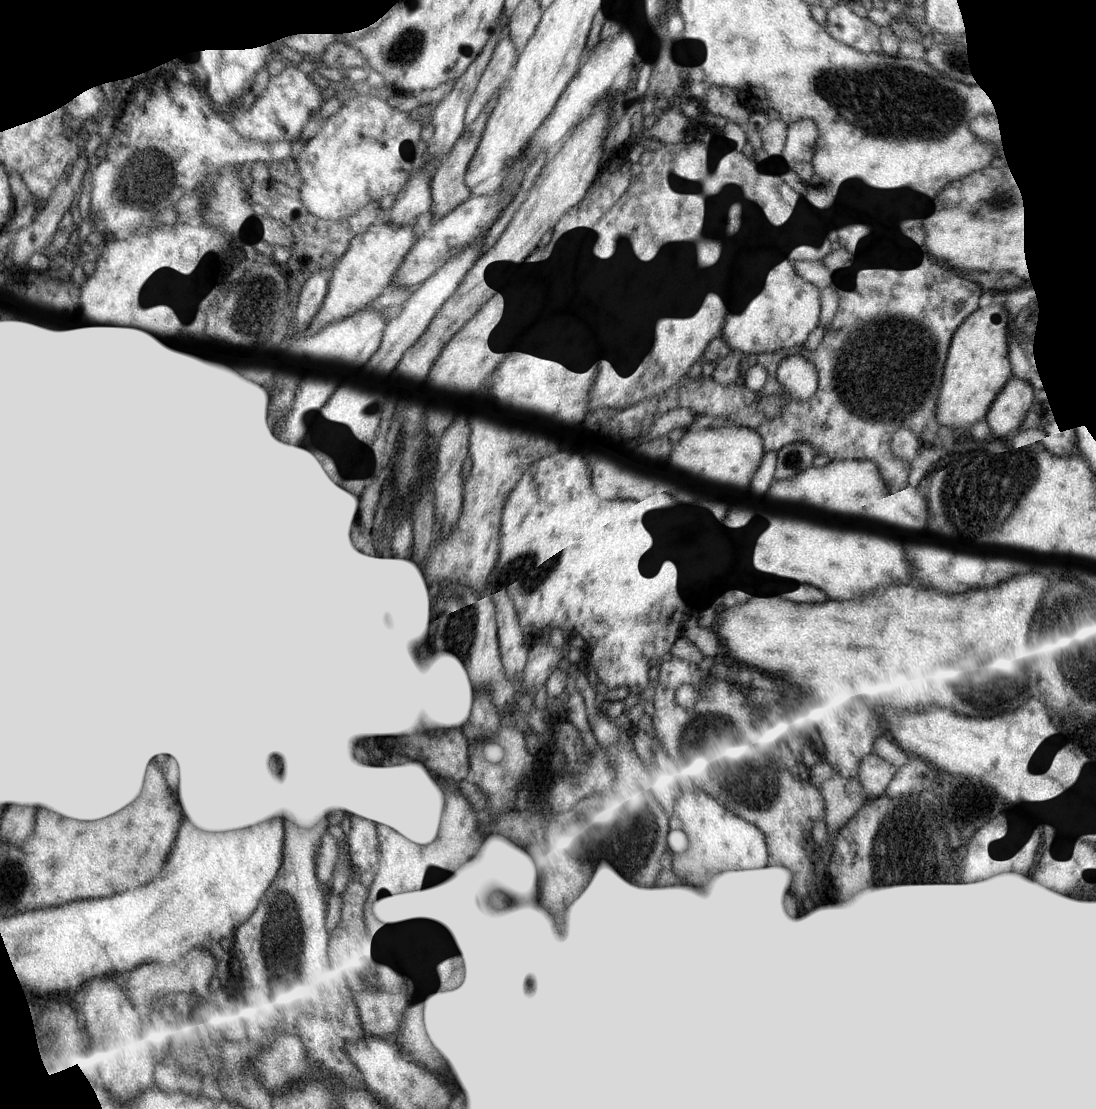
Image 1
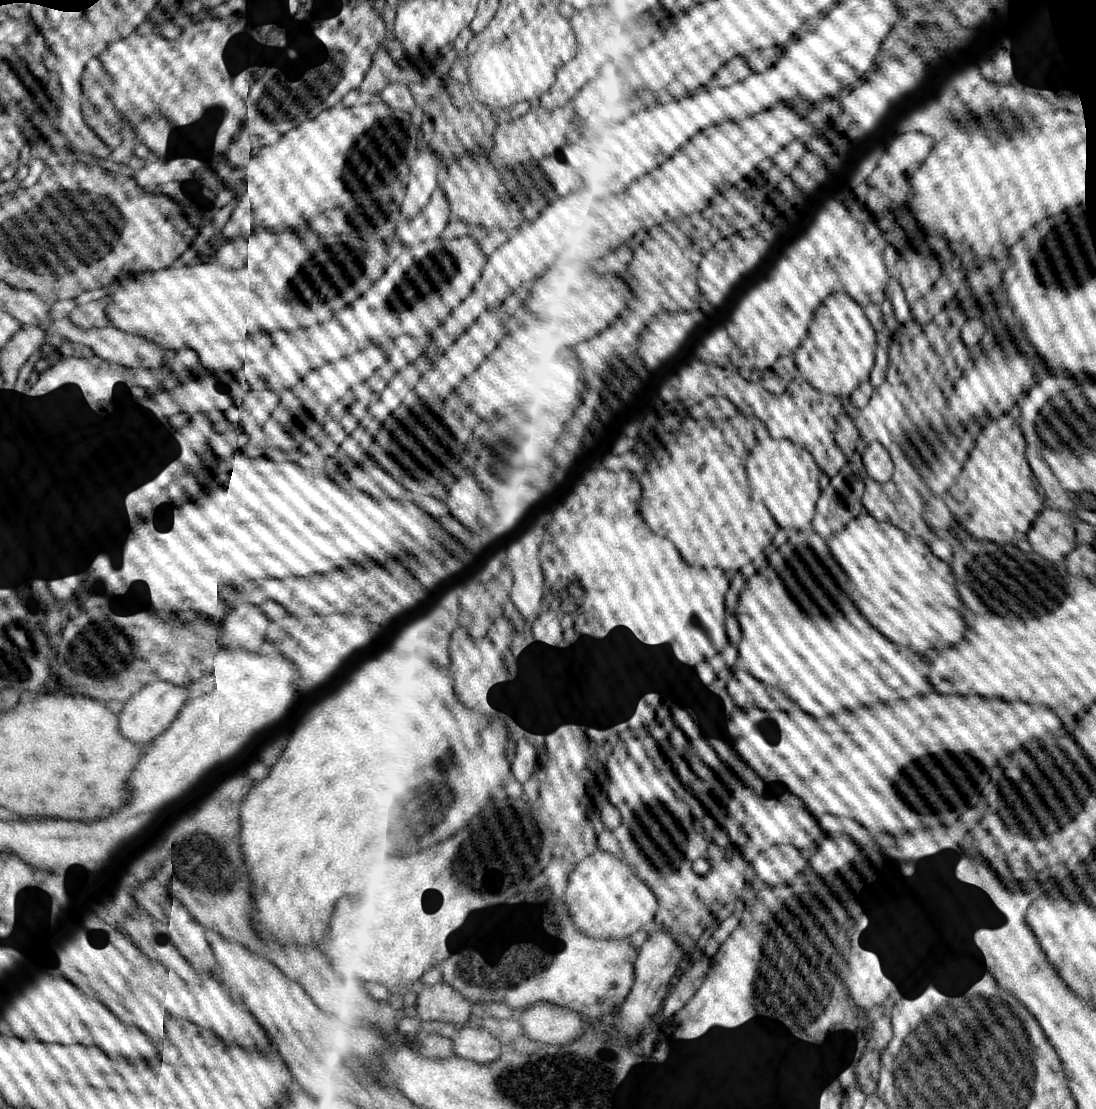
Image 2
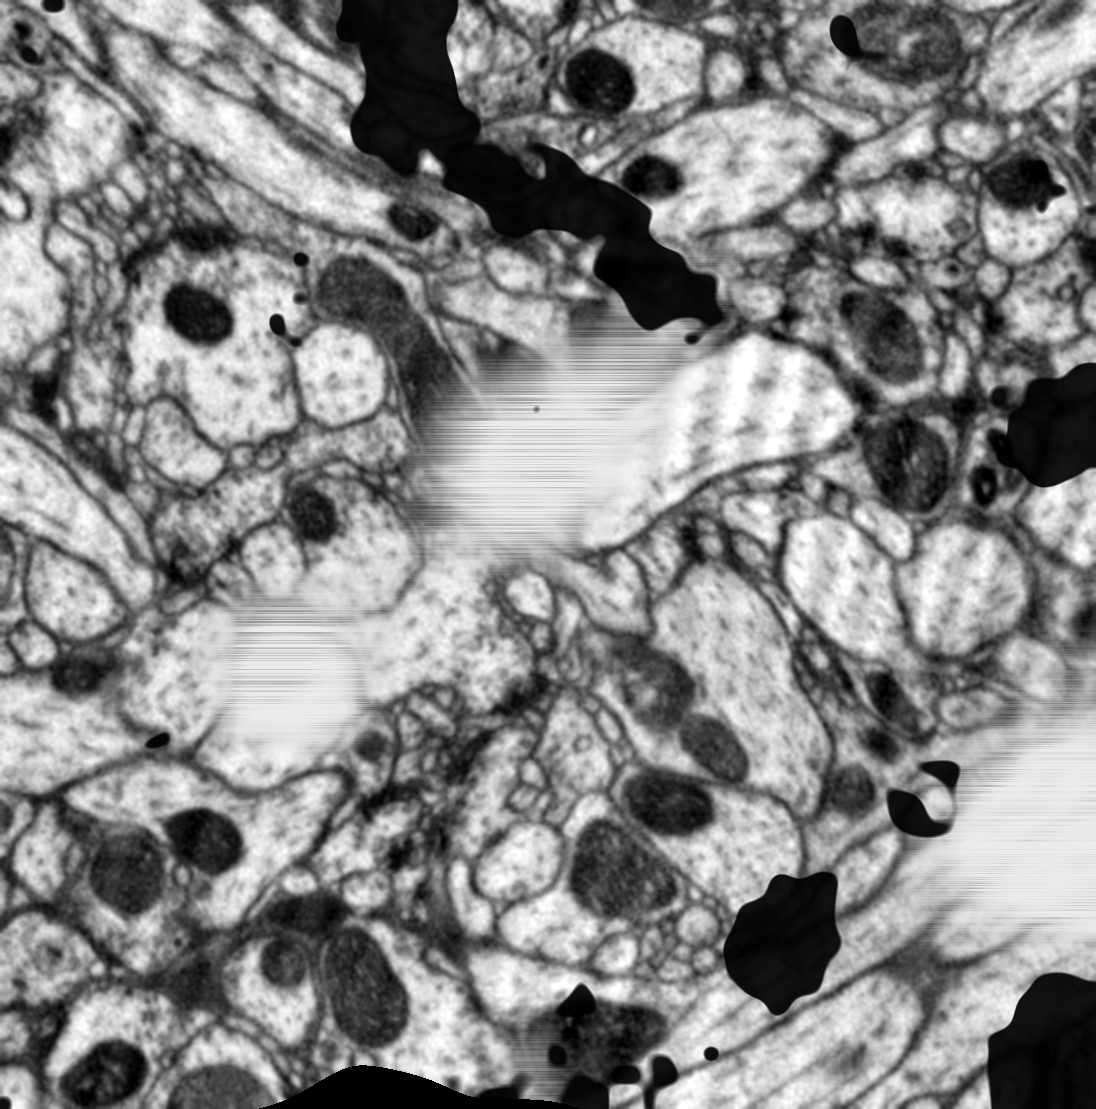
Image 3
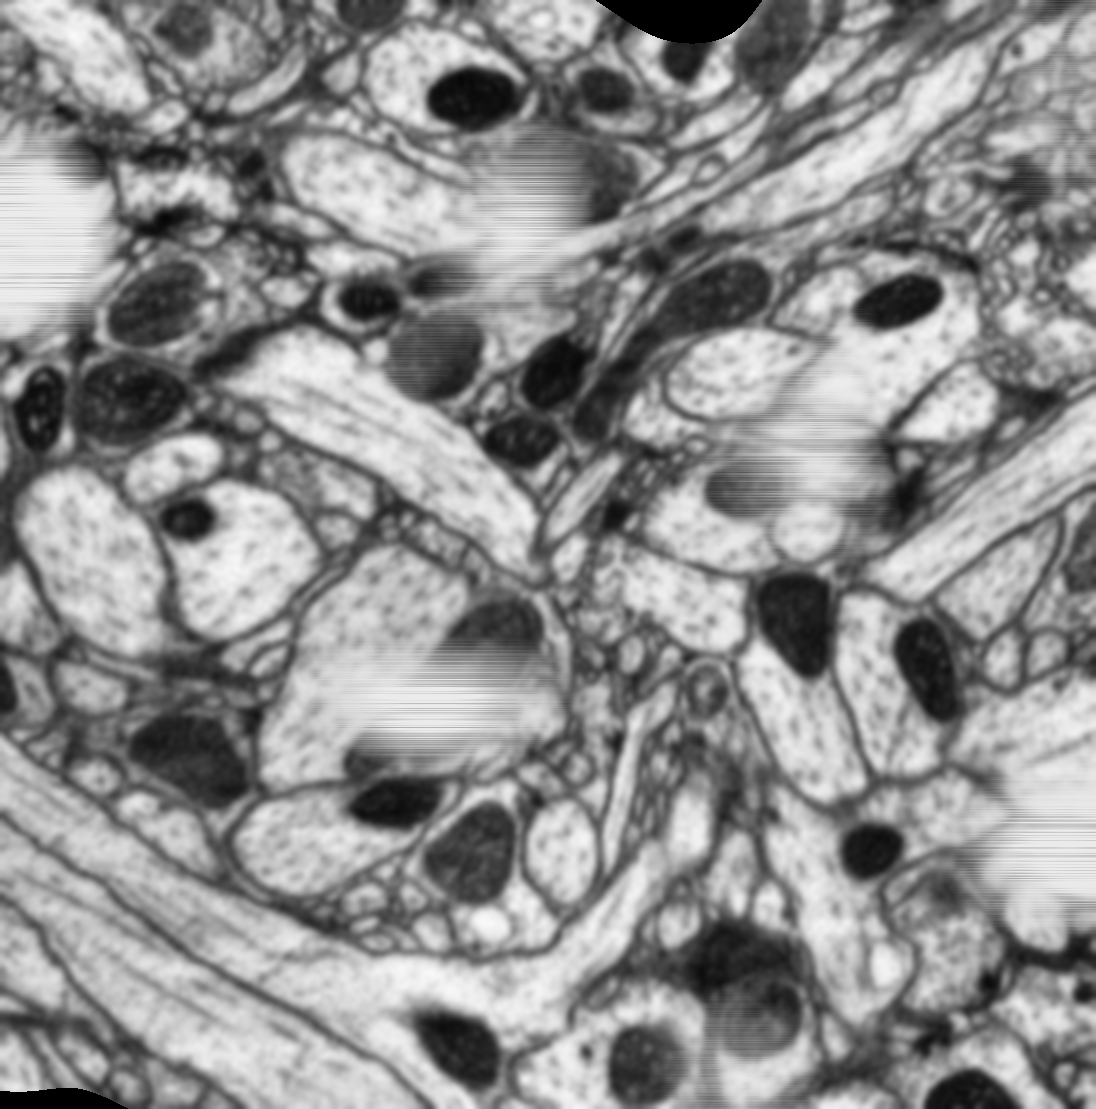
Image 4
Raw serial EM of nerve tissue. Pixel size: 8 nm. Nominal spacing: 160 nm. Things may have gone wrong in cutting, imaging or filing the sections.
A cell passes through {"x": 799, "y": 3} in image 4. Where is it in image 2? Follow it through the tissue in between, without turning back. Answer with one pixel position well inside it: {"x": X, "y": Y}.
{"x": 595, "y": 32}

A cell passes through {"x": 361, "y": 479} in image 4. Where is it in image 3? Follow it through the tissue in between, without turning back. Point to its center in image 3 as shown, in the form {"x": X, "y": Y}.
{"x": 760, "y": 516}

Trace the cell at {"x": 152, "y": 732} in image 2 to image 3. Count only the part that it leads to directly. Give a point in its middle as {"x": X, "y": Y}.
{"x": 890, "y": 530}

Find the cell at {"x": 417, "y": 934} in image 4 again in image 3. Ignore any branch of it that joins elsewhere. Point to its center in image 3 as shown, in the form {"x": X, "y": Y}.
{"x": 617, "y": 956}

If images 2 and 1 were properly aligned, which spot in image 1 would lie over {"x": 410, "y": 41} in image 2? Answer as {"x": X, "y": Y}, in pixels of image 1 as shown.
{"x": 237, "y": 148}

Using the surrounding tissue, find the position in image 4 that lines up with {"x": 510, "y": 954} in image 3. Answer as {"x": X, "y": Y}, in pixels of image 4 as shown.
{"x": 531, "y": 966}

